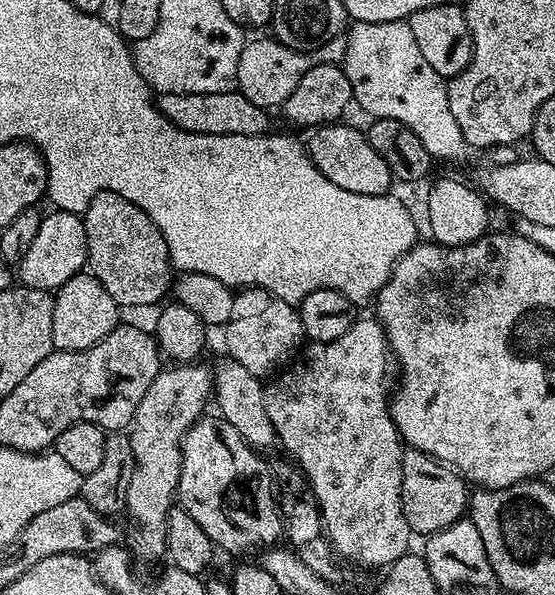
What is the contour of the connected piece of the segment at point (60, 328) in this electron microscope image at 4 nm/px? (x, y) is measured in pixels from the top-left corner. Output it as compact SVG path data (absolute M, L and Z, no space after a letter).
M83 272L72 276L54 294L52 308L52 340L54 350L83 350L92 348L100 340L110 335L119 323L119 304L108 296L104 284L96 280L93 274Z

